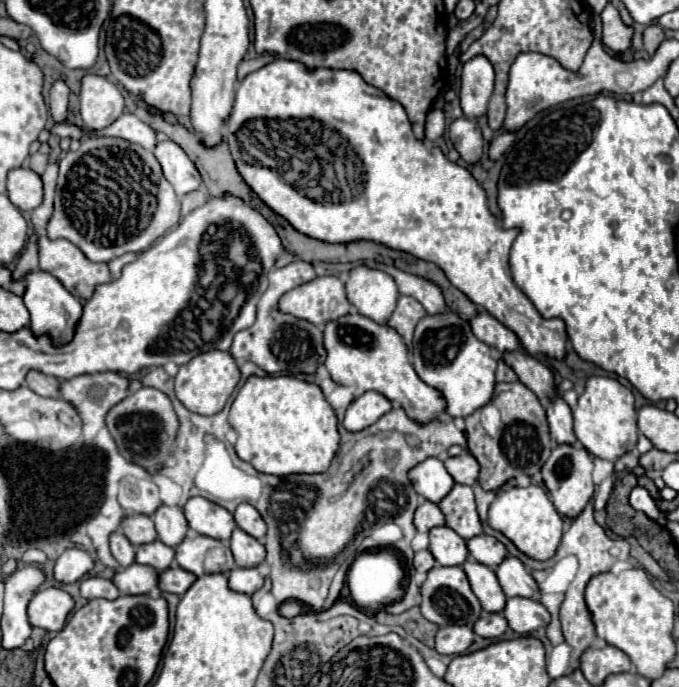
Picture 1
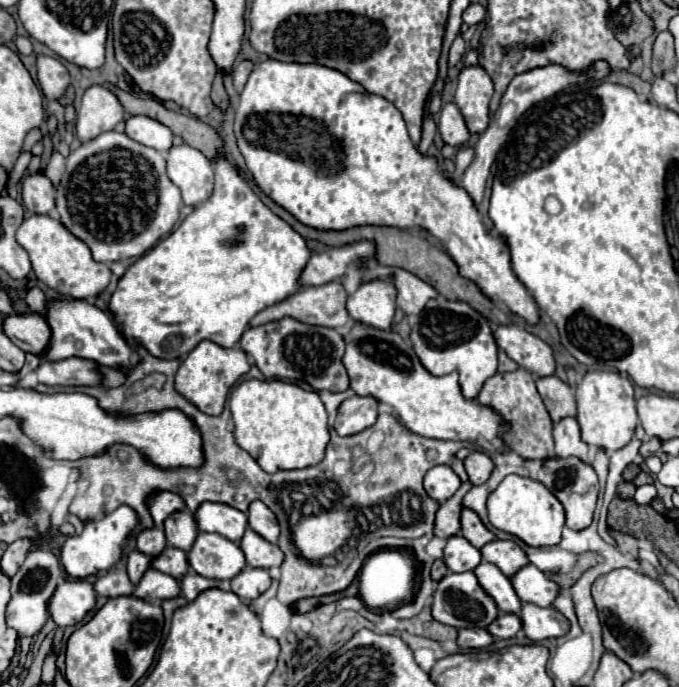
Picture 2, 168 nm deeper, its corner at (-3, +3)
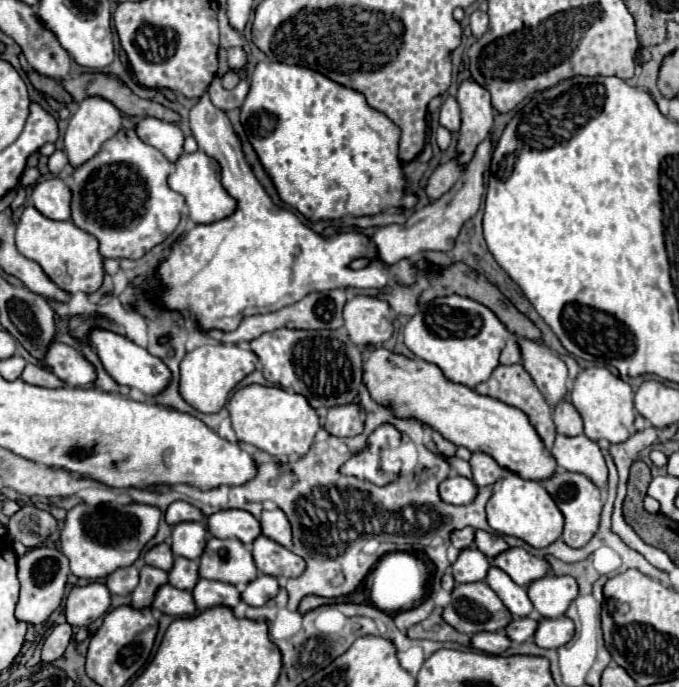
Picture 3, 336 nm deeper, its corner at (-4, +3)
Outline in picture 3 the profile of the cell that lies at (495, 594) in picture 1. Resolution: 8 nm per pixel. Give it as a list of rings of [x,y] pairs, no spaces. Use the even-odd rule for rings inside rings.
[[[491,566],[485,582],[493,588],[493,592],[501,598],[501,602],[515,618],[523,618],[533,612],[533,604],[527,596],[527,590],[523,586],[517,586],[503,570]]]

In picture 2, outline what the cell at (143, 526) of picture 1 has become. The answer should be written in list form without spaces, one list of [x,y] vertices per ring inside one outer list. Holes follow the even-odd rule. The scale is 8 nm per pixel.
[[[150,528],[136,536],[136,544],[142,554],[156,558],[156,554],[160,554],[160,550],[164,550],[164,546],[166,546],[166,536],[158,528]]]

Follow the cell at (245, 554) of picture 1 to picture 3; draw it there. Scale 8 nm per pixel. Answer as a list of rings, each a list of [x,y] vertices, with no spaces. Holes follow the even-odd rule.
[[[257,536],[251,544],[251,554],[259,572],[269,576],[295,578],[305,570],[305,560],[287,550],[285,546],[273,542],[267,536]]]

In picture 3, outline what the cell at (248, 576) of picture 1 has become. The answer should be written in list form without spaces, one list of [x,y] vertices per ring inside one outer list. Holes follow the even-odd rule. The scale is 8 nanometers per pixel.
[[[259,574],[253,582],[249,582],[243,592],[241,592],[241,600],[247,602],[249,606],[263,606],[269,598],[273,598],[279,590],[279,584],[273,576],[267,574]]]

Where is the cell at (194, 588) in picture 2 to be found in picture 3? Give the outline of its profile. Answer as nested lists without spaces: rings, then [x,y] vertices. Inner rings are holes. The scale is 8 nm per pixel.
[[[201,578],[195,584],[191,594],[195,598],[197,612],[207,610],[211,606],[219,606],[219,604],[235,608],[237,602],[241,600],[241,594],[239,594],[237,586],[227,584],[227,582],[213,582],[213,580],[205,580],[205,578]]]

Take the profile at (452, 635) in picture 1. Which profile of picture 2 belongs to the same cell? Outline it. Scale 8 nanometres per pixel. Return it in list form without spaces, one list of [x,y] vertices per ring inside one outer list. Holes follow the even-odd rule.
[[[464,628],[458,632],[458,646],[460,648],[486,648],[494,642],[494,636],[488,634],[488,630],[484,628]]]

